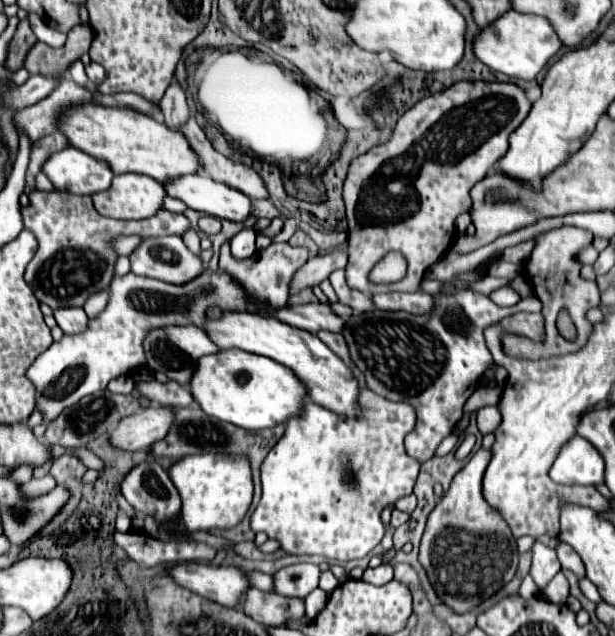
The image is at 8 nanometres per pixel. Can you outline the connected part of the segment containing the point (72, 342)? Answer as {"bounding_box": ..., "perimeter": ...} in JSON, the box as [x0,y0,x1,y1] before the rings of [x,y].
{"bounding_box":[28,266,344,434],"perimeter":[[[210,266],[184,286],[172,286],[162,280],[126,274],[116,276],[110,284],[110,300],[106,308],[96,316],[88,318],[86,330],[82,334],[64,334],[62,340],[52,342],[52,346],[42,352],[36,362],[28,368],[28,378],[36,386],[36,408],[44,412],[44,422],[40,424],[42,434],[48,420],[54,420],[64,408],[72,406],[84,396],[106,390],[108,382],[132,374],[146,366],[146,354],[142,342],[146,334],[154,328],[164,326],[182,326],[182,324],[204,324],[206,310],[218,306],[222,312],[252,312],[260,316],[272,316],[284,324],[306,332],[340,332],[344,320],[336,316],[328,304],[310,302],[310,304],[286,304],[282,308],[270,306],[266,300],[254,298],[232,274],[224,270],[212,270]]]}

